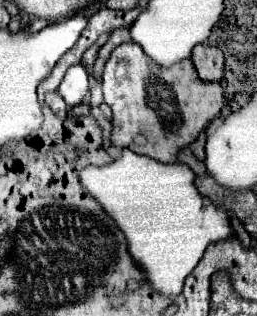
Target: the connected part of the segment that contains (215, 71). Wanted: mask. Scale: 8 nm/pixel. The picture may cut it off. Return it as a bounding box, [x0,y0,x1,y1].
[191,44,223,80]

